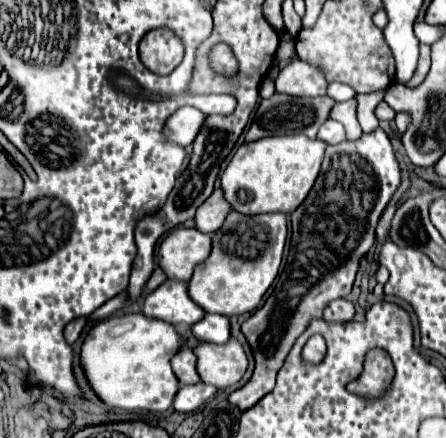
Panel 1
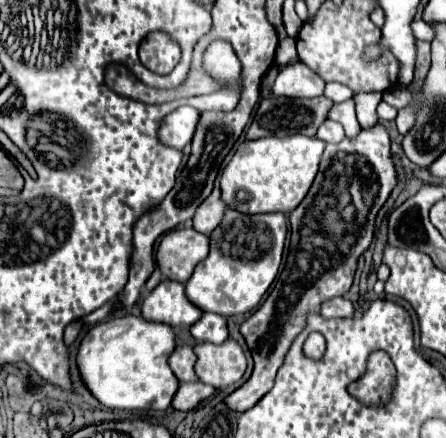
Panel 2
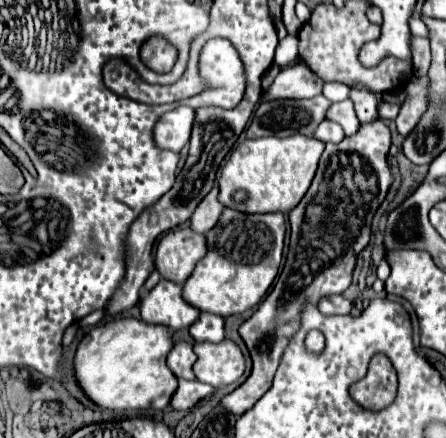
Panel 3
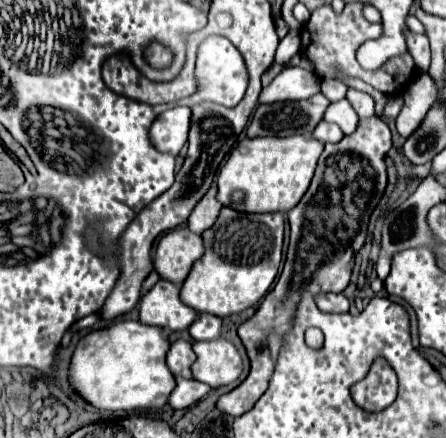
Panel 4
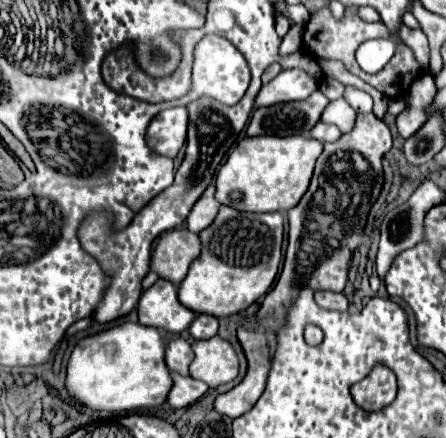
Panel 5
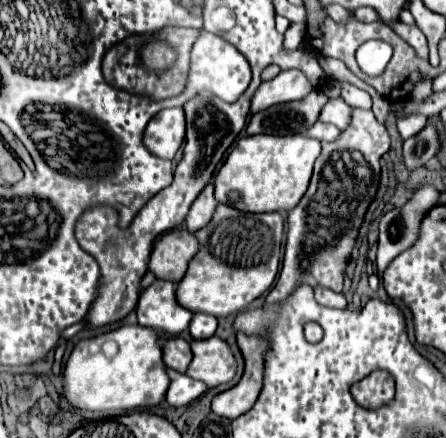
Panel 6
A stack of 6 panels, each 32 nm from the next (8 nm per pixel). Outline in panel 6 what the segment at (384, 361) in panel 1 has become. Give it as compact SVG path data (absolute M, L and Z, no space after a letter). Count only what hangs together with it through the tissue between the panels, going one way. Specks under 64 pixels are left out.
M384 370L372 372L368 378L362 378L352 386L354 400L364 408L380 408L390 402L394 396L394 380Z

